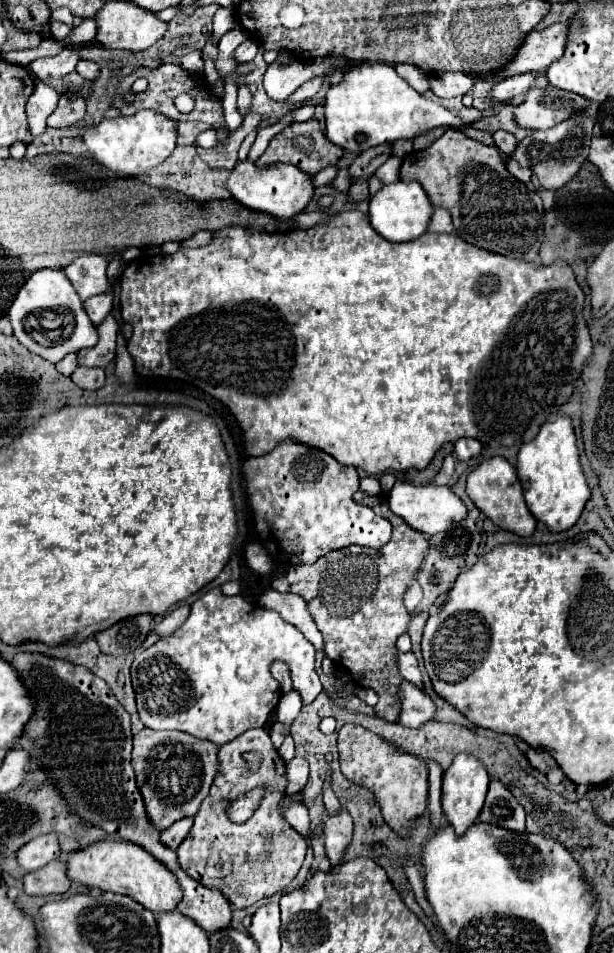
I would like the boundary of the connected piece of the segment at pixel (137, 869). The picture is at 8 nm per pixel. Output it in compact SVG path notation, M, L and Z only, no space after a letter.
M113 838L97 840L95 844L69 852L65 864L67 864L67 876L71 880L81 882L87 888L97 886L107 892L127 894L155 914L175 910L177 902L181 900L181 886L177 878L149 852L127 840L113 840Z

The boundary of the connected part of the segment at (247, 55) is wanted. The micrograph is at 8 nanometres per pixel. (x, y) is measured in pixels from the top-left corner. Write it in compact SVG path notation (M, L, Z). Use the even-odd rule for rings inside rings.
M247 40L235 50L235 60L237 62L251 62L255 58L255 54L257 54L257 44L253 40Z

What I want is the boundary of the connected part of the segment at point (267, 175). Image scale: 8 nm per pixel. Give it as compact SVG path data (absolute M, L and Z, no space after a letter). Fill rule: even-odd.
M237 160L237 164L229 172L229 178L225 180L225 188L245 208L265 212L275 218L293 218L295 214L303 212L313 196L311 176L307 176L293 164L271 164L269 168L257 168L249 160Z

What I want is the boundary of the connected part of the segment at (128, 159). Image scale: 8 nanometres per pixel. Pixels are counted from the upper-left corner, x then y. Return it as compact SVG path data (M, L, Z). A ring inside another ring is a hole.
M139 110L133 116L103 118L97 126L87 128L83 136L83 144L93 162L121 178L137 178L139 174L145 174L151 168L163 164L175 150L175 140L175 124L167 116L153 110Z

